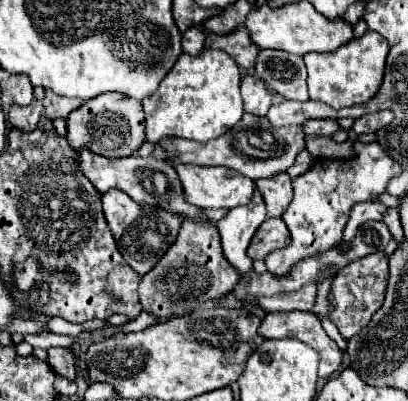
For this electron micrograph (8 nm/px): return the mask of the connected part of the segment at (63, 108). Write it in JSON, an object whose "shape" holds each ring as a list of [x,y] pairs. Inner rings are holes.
{"shape":[[[46,91],[44,97],[44,111],[42,115],[48,119],[58,119],[58,117],[68,117],[74,109],[78,109],[82,105],[80,99],[72,99],[72,97],[60,97],[52,91]]]}

